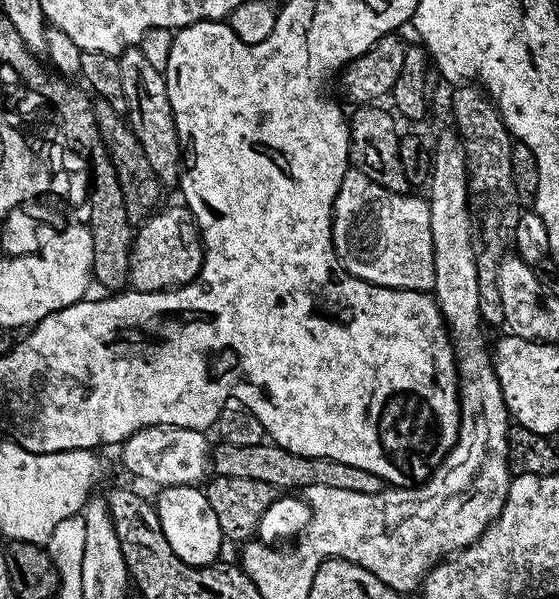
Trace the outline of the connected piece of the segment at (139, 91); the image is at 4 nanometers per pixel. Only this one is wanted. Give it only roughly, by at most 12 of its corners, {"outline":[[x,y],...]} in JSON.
{"outline":[[119,58],[129,126],[161,184],[183,162],[165,74]]}

